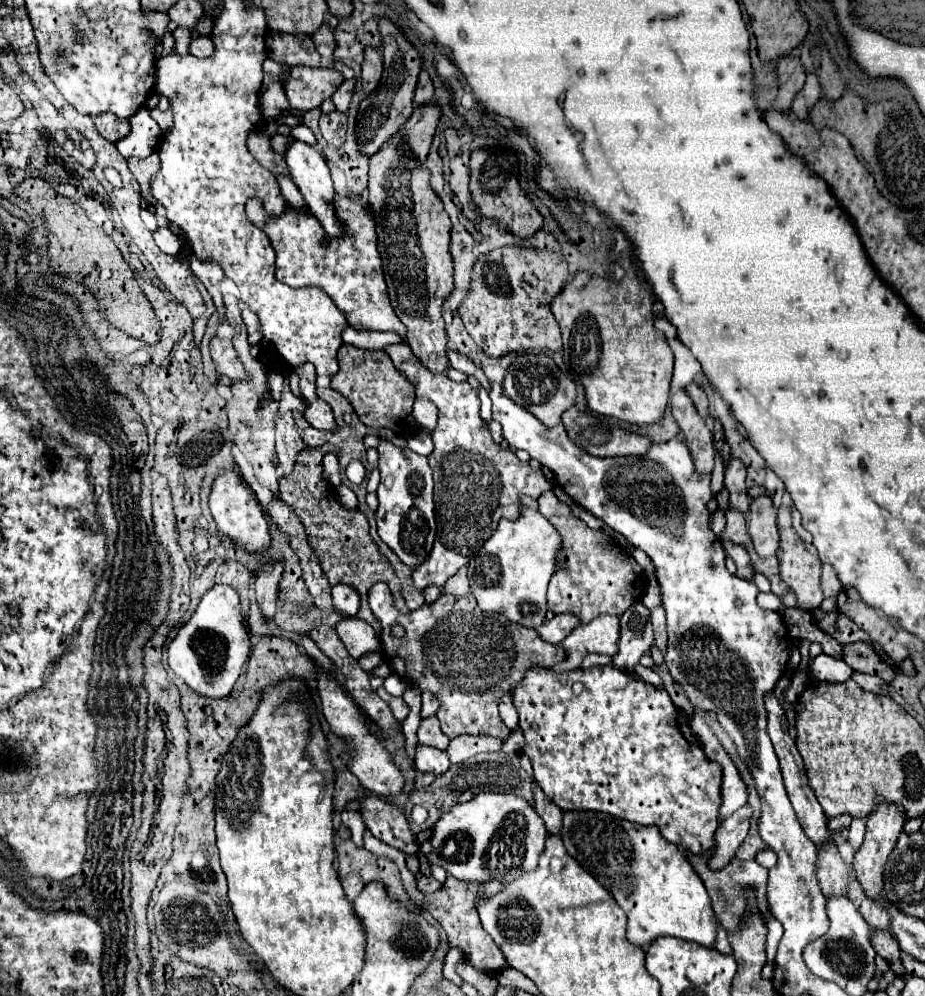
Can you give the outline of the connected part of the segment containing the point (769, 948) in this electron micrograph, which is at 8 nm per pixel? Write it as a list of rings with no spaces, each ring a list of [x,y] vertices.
[[[772,917],[767,923],[766,955],[767,961],[774,963],[779,941],[783,935],[783,927]]]

